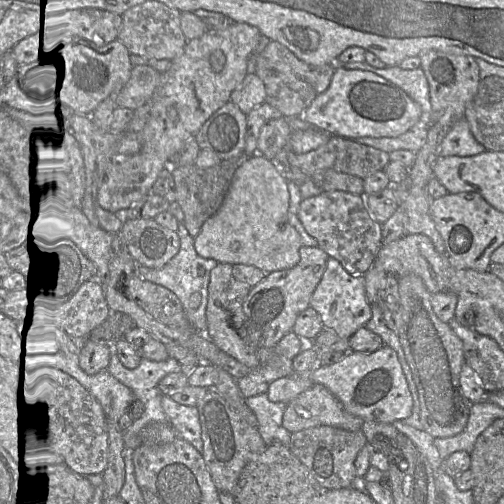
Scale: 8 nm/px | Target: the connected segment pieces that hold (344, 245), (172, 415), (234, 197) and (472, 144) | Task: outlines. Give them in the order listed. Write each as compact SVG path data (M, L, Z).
M339 190L323 191L301 201L298 217L307 233L317 240L318 247L336 259L348 273L364 276L373 267L383 245L382 224L368 211L365 196Z
M165 395L162 398L162 407L168 422L173 426L178 436L202 453L203 441L197 408L182 405Z
M258 153L249 155L235 171L221 207L194 238L197 254L218 263L252 265L266 274L295 267L303 244L289 223L289 204L288 179L277 163Z
M461 119L455 122L446 133L438 147L438 156L470 157L485 151L485 147L471 133L468 122Z

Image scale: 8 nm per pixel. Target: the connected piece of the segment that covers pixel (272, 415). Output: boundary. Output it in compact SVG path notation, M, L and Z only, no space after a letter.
M264 393L246 398L246 404L257 417L257 429L265 444L282 443L288 446L292 433L282 425L287 403L271 402Z

